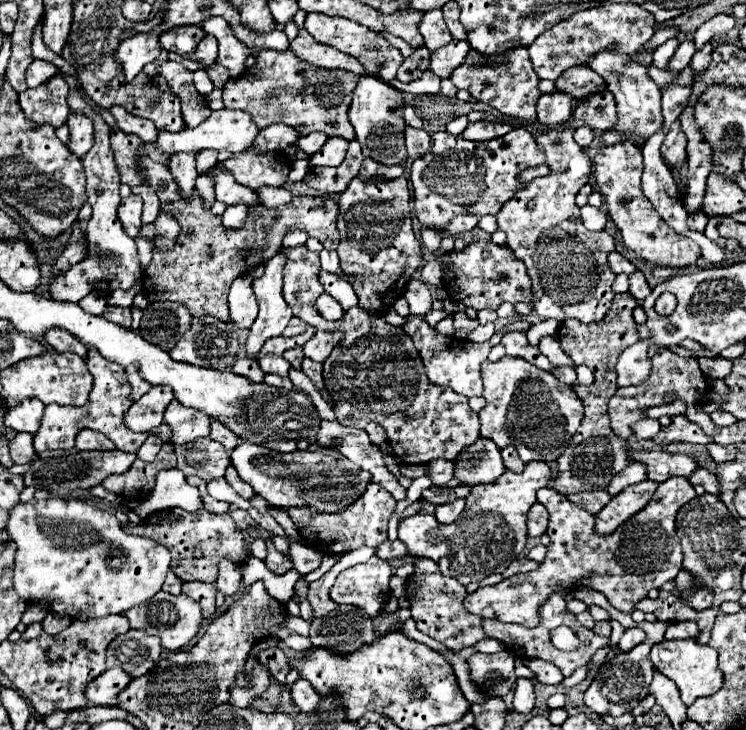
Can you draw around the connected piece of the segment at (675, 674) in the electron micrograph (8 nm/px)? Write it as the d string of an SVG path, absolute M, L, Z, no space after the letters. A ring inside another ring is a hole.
M683 639L683 641L661 641L653 645L651 649L651 663L659 673L669 677L679 693L685 705L693 705L699 697L709 697L717 693L723 685L723 673L717 667L717 651L709 645L699 645L695 639Z

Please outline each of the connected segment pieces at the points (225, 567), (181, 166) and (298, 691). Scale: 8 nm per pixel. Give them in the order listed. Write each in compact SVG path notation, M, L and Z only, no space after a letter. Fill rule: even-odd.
M221 561L219 563L219 579L217 579L215 587L227 597L235 595L241 587L241 567L233 565L231 561Z
M177 153L177 157L171 157L171 161L169 161L169 169L181 187L183 199L191 197L195 179L199 175L195 169L195 157L197 157L197 153Z
M299 677L293 687L291 687L291 697L295 701L295 705L303 711L303 713L311 713L317 709L321 695L313 689L313 685L309 685L309 681L305 681L303 677Z

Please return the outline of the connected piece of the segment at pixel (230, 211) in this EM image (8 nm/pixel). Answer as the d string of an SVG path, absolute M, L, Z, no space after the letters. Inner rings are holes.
M231 205L231 207L227 207L227 211L225 211L225 215L223 215L223 225L229 227L229 229L231 229L231 227L233 227L233 229L239 229L239 227L243 227L245 217L247 217L245 205Z

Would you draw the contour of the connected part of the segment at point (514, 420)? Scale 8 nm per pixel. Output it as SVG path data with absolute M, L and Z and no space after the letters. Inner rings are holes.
M503 357L495 363L485 361L481 365L481 375L485 383L483 397L487 401L485 409L479 411L481 437L491 439L499 449L515 445L525 463L557 461L583 417L583 405L575 391L559 383L553 373L537 369L521 357Z

